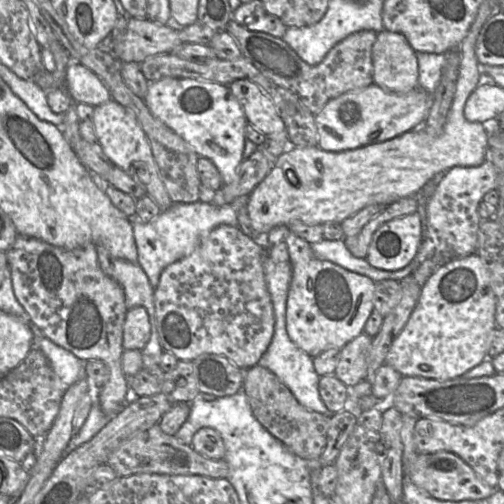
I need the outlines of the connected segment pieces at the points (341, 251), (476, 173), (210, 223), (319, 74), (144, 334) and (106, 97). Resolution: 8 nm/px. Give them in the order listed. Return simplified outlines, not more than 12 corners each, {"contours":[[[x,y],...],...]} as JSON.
{"contours":[[[344,240],[311,244],[314,255],[374,282],[401,281],[416,265],[381,270],[357,258]],[[456,166],[426,202],[418,264],[476,253],[496,169]],[[175,203],[131,218],[137,263],[155,289],[168,265],[215,227],[238,226],[231,204]],[[231,19],[241,54],[314,115],[374,83],[377,32],[309,65],[282,39]],[[142,306],[128,310],[123,325],[124,350],[142,350],[150,323]],[[75,61],[63,88],[77,103],[112,99],[103,81]]]}

